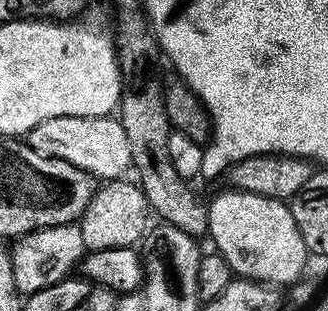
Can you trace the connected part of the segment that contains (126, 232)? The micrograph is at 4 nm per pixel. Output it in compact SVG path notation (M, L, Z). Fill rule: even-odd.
M129 178L111 179L103 182L95 190L90 204L84 209L82 218L77 224L87 252L100 249L120 249L134 247L143 242L147 234L146 222L152 219L149 201L137 182L129 183Z

